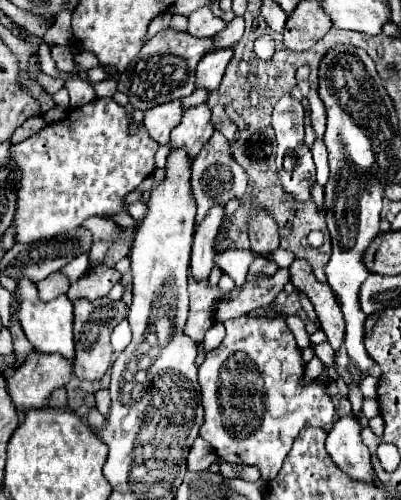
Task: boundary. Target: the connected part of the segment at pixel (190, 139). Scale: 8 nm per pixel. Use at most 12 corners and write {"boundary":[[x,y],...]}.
{"boundary":[[208,104],[184,110],[172,130],[172,146],[186,146],[190,158],[212,136]]}

